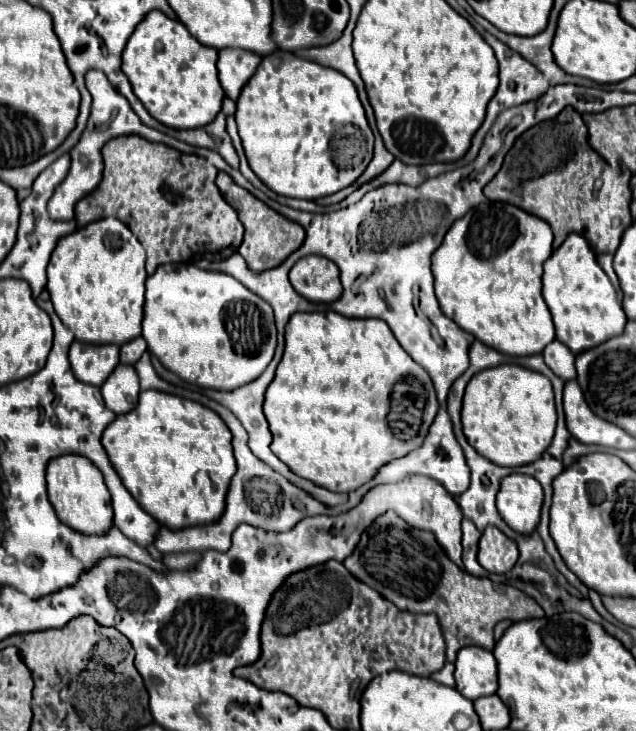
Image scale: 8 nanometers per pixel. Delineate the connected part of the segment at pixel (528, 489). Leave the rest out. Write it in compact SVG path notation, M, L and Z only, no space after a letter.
M511 473L501 479L497 509L511 529L519 533L531 533L539 523L541 505L543 489L535 477Z

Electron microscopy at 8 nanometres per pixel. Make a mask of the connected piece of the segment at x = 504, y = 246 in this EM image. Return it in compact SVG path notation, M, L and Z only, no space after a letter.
M481 203L459 217L433 253L435 293L443 313L485 345L507 355L535 355L555 339L541 295L543 263L553 247L551 227L509 203Z

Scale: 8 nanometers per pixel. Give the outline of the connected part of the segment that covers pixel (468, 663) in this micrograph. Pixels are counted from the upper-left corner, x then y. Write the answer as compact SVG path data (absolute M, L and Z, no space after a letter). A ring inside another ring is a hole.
M463 647L455 661L457 691L467 699L479 699L497 691L497 661L483 647Z

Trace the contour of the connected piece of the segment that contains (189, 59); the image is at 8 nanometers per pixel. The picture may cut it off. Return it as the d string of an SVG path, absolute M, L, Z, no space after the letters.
M149 11L123 49L123 73L143 107L163 125L195 129L211 123L225 97L217 77L217 49L199 43L181 21Z

